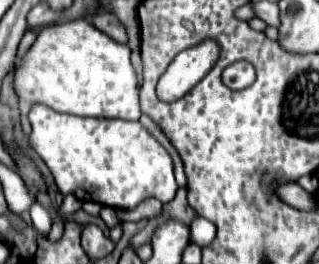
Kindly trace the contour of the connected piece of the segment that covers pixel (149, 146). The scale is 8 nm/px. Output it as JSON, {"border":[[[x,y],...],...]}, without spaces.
{"border":[[[42,104],[32,106],[30,142],[48,164],[60,192],[72,194],[82,202],[98,202],[110,208],[132,210],[148,198],[170,202],[178,190],[172,158],[140,126],[140,122],[80,118],[58,114]]]}

